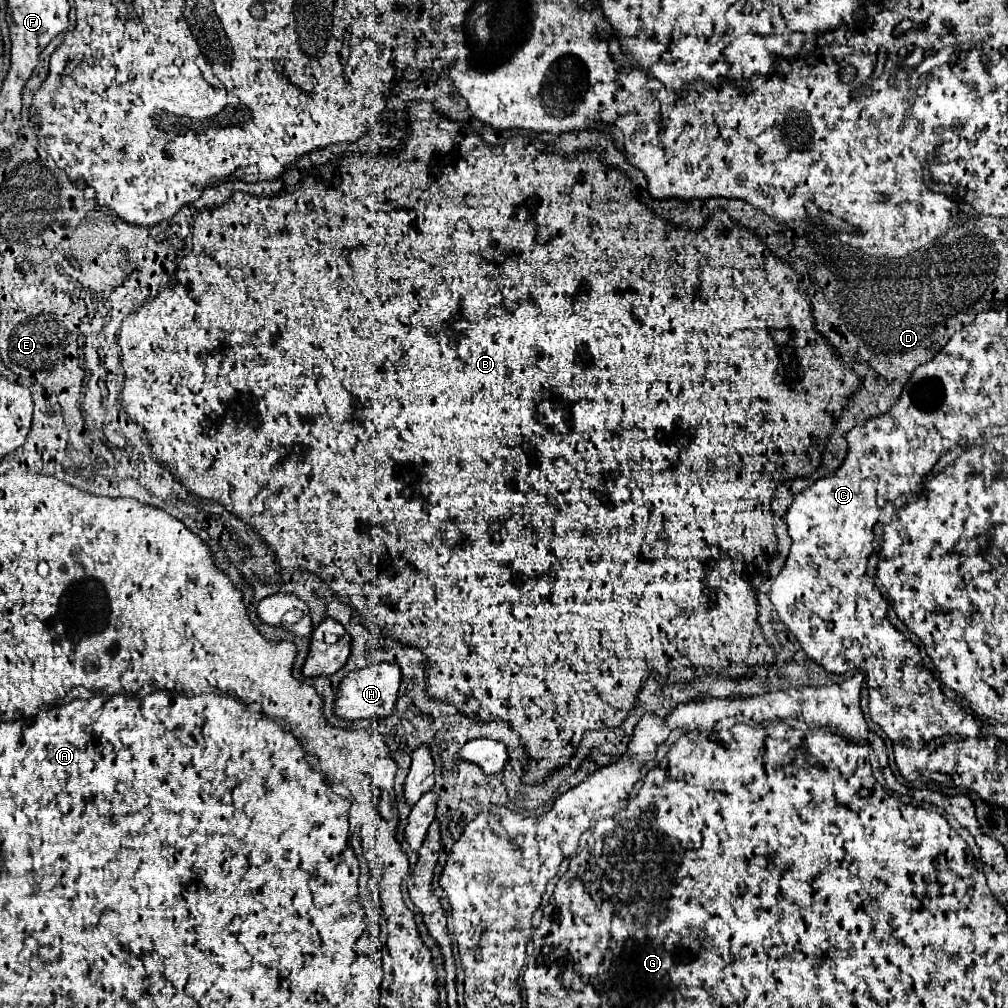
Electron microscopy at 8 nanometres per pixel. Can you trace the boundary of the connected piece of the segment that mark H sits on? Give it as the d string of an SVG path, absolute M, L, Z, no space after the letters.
M378 662L372 666L366 666L362 670L354 670L348 676L344 676L342 684L338 686L338 698L336 698L336 714L344 720L358 720L358 718L386 718L392 714L394 704L398 700L398 688L400 688L400 666L392 662Z

